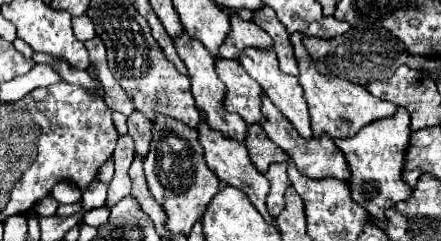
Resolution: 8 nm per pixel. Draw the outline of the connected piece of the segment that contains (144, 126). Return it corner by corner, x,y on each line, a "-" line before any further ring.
133,112
129,116
129,136
135,142
135,156
145,158
149,152
149,144
151,144
151,126
147,124
147,120
143,120
143,116
139,116
137,112

